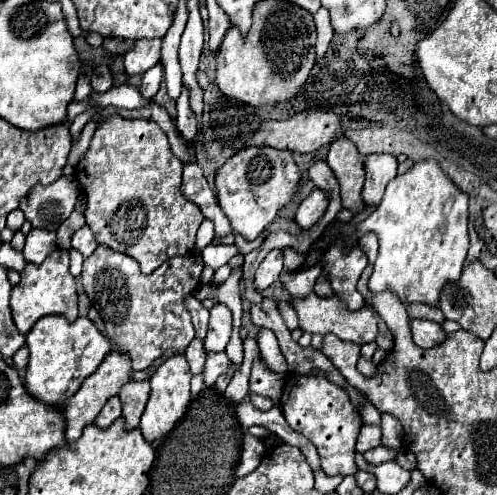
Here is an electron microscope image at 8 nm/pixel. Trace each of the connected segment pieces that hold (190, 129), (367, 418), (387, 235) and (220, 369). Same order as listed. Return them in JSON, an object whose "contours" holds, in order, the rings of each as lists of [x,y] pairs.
{"contours":[[[[185,87],[176,101],[176,110],[178,131],[187,141],[193,141],[197,135],[197,117],[193,117],[193,109],[189,107],[189,91]]],[[[363,405],[361,413],[363,413],[363,421],[367,425],[379,425],[381,423],[381,413],[373,405]]],[[[425,159],[415,161],[413,167],[397,175],[385,189],[385,195],[375,209],[363,223],[359,223],[359,237],[367,231],[375,231],[379,237],[379,255],[373,263],[375,269],[369,277],[369,291],[379,293],[383,289],[391,289],[399,295],[403,303],[423,301],[429,305],[437,305],[439,291],[447,281],[455,281],[461,275],[467,249],[469,249],[469,235],[467,235],[467,207],[469,195],[463,193],[439,167],[437,161]]],[[[206,351],[203,379],[208,387],[212,387],[215,384],[215,375],[221,375],[227,371],[229,361],[225,352],[214,353]]]]}

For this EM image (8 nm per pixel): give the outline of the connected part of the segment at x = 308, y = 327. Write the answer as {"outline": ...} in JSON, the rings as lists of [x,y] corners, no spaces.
{"outline":[[[311,293],[309,297],[305,299],[297,299],[293,297],[291,299],[291,305],[295,307],[297,315],[299,315],[299,323],[303,327],[303,331],[309,331],[309,333],[333,333],[337,335],[341,341],[351,341],[351,343],[357,343],[357,345],[363,345],[363,343],[373,343],[375,337],[377,337],[377,315],[371,307],[363,307],[363,309],[357,309],[357,311],[345,311],[345,305],[333,295],[331,299],[321,299],[317,297],[315,293]]]}

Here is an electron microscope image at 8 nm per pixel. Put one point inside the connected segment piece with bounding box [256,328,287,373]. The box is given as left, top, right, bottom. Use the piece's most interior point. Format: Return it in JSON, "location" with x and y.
{"location":[268,345]}

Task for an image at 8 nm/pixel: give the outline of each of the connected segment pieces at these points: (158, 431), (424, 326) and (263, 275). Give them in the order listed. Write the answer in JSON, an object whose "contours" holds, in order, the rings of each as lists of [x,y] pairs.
{"contours":[[[[177,353],[177,355],[171,355],[169,359],[165,359],[157,371],[151,375],[149,383],[151,383],[151,397],[149,397],[149,403],[145,407],[145,413],[141,417],[141,431],[143,431],[143,437],[151,443],[159,441],[163,435],[167,435],[173,425],[183,417],[185,409],[187,409],[187,403],[191,399],[191,393],[189,393],[189,381],[191,381],[191,371],[189,371],[189,363],[185,359],[185,355]]],[[[423,319],[411,321],[411,333],[417,347],[435,347],[445,339],[445,331],[441,329],[439,323],[423,321]]],[[[273,249],[263,259],[263,263],[259,265],[259,269],[255,273],[255,287],[257,287],[257,291],[263,291],[269,285],[273,285],[279,279],[281,271],[283,271],[283,255],[281,255],[279,249]]]]}

